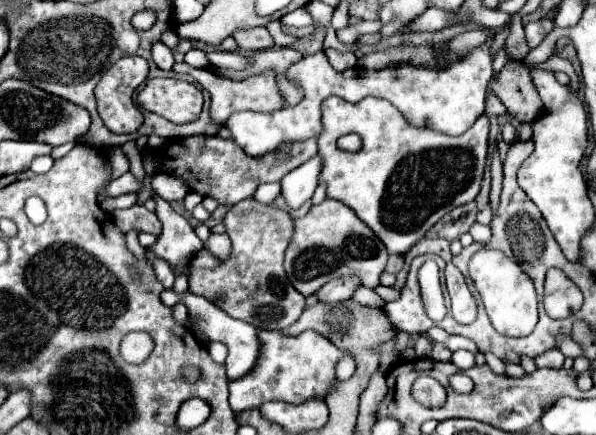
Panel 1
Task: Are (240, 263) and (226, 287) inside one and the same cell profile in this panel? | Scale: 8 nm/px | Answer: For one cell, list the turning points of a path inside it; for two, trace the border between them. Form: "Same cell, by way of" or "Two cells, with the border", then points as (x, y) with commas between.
Same cell, by way of (232, 274)

